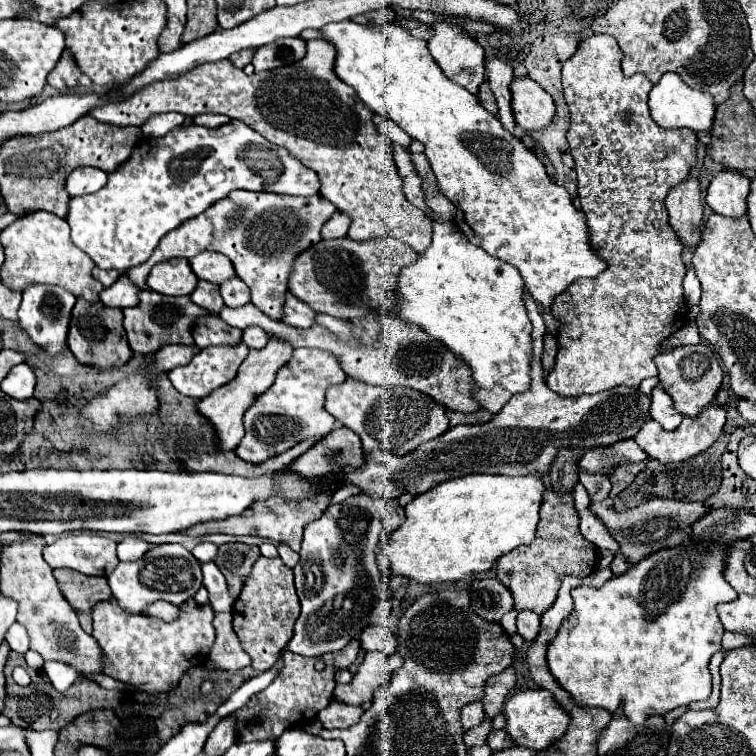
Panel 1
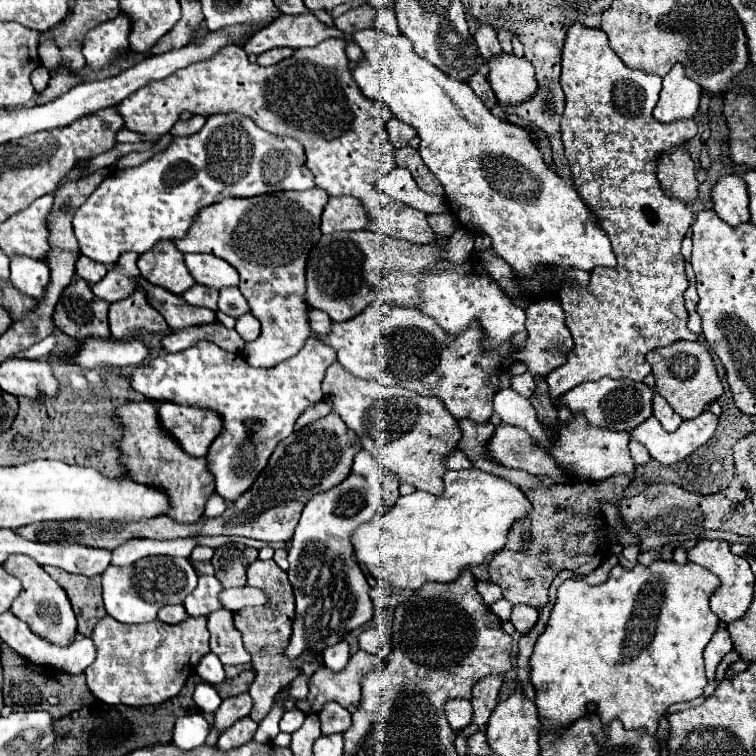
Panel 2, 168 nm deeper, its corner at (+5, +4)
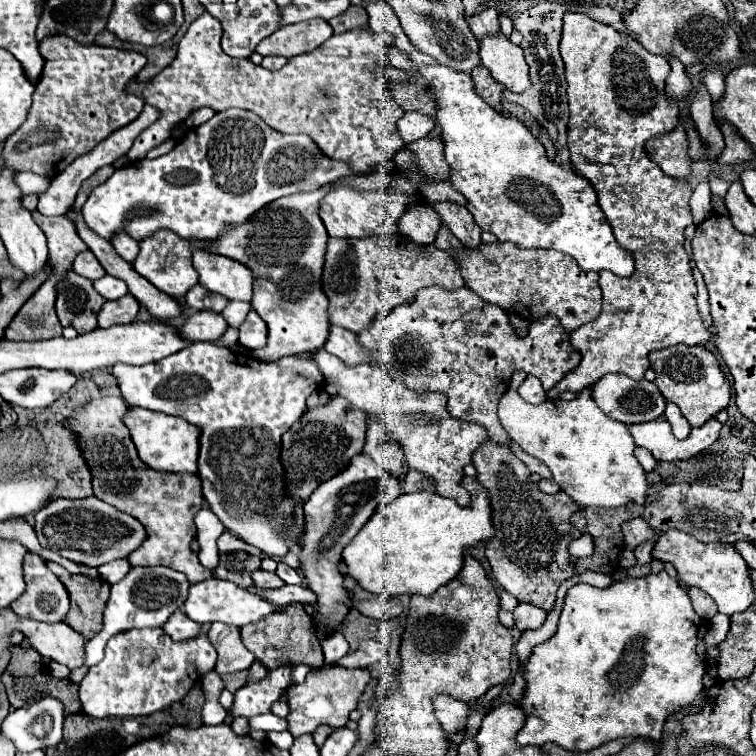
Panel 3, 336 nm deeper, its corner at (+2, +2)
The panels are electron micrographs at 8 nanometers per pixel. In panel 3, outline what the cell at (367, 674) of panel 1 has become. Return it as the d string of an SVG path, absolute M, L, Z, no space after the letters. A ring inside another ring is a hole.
M322 667L318 671L308 673L304 683L290 685L286 689L286 701L288 701L288 731L294 737L300 737L304 733L312 733L318 725L328 725L332 729L340 729L348 723L350 711L358 707L358 699L364 691L364 687L370 681L370 671L364 669L344 669L344 667Z

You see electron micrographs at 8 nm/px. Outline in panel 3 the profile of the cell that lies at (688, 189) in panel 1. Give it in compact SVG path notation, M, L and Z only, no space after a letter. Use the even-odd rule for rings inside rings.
M678 123L670 133L652 137L646 145L646 153L652 161L662 165L662 171L666 175L688 179L692 161L688 157L688 139L682 123Z

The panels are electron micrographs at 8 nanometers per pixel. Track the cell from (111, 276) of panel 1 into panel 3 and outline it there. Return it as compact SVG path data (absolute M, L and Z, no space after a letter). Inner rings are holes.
M82 251L82 253L76 257L76 261L72 263L72 269L74 269L78 275L90 279L90 281L96 281L96 279L100 279L100 277L106 275L104 267L96 261L96 257L94 257L90 251Z

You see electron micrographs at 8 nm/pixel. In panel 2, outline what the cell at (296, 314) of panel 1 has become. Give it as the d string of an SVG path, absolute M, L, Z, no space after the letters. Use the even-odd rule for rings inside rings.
M309 307L309 309L307 309L307 319L309 319L311 331L313 331L315 335L323 335L325 331L329 331L329 323L331 323L331 319L329 319L329 315L325 315L323 311Z

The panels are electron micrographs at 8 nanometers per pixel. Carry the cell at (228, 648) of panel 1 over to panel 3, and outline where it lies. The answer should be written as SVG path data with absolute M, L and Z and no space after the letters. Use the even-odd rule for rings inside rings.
M212 623L208 629L208 639L218 651L216 671L222 673L236 673L242 669L248 669L254 661L254 655L242 645L240 629L234 625L224 623Z

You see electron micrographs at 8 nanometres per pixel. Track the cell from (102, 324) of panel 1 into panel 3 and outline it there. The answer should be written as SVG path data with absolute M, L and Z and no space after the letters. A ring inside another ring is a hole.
M68 271L56 285L56 315L62 327L74 327L78 333L98 327L96 313L104 301L92 281L74 271Z

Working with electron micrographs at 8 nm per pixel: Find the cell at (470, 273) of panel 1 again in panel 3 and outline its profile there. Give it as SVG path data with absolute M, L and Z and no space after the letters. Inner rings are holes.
M528 375L526 377L526 383L522 383L518 387L518 393L520 393L520 397L524 401L528 401L532 405L540 405L540 403L544 403L548 399L546 397L546 391L542 389L542 383L536 377L532 377L532 375Z

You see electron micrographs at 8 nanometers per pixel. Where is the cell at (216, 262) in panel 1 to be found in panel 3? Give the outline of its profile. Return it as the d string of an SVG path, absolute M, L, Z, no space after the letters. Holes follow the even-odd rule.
M194 249L192 259L194 259L194 269L200 275L200 285L204 285L208 291L228 297L230 301L234 299L250 303L254 277L246 265L230 257L202 249Z

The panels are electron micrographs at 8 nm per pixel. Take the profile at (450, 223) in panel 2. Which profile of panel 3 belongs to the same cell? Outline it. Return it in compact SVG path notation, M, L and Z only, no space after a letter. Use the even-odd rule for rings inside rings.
M440 227L434 245L450 253L458 265L466 287L474 289L484 301L500 305L526 321L538 321L546 315L560 319L566 333L598 317L602 309L602 291L598 273L584 273L568 255L550 249L522 249L516 243L480 243L476 249L458 241L448 227Z

